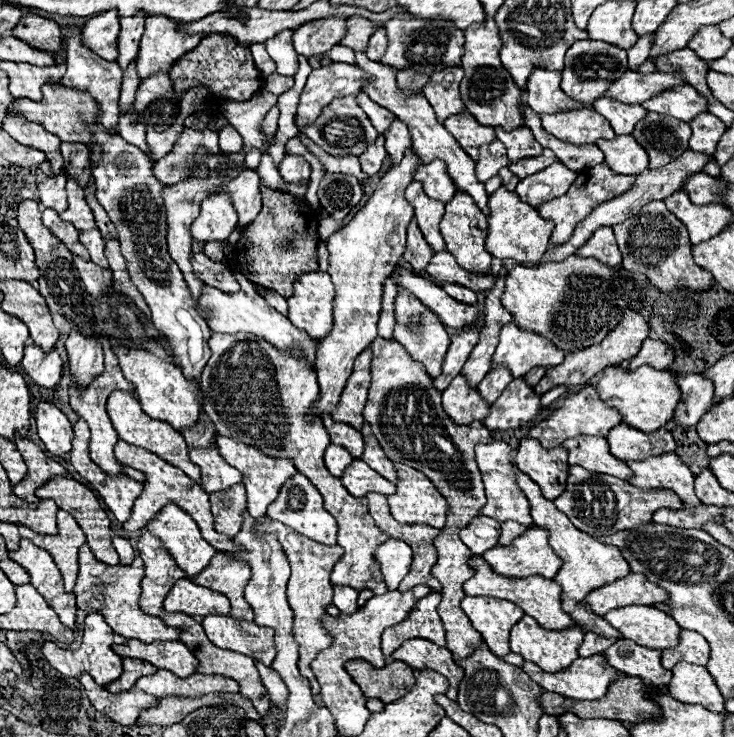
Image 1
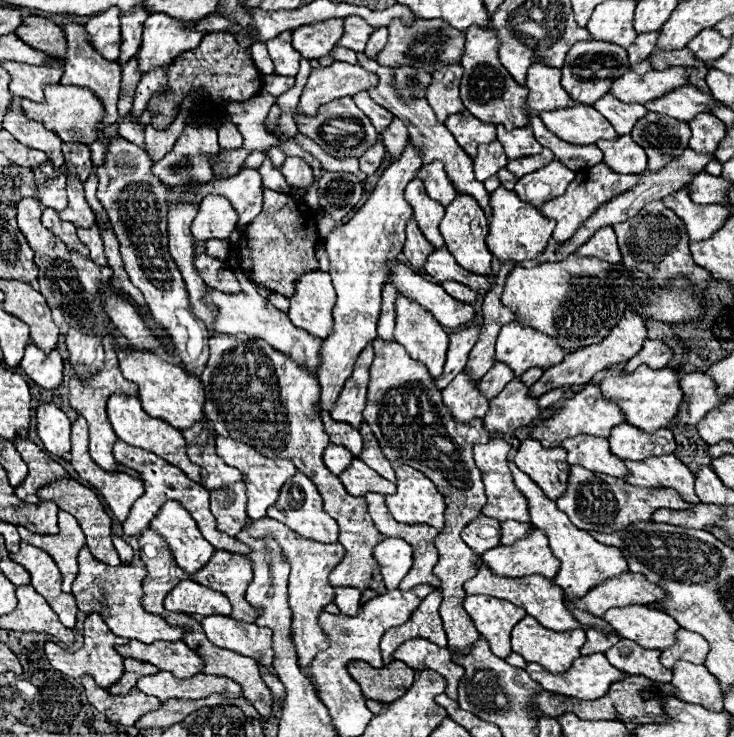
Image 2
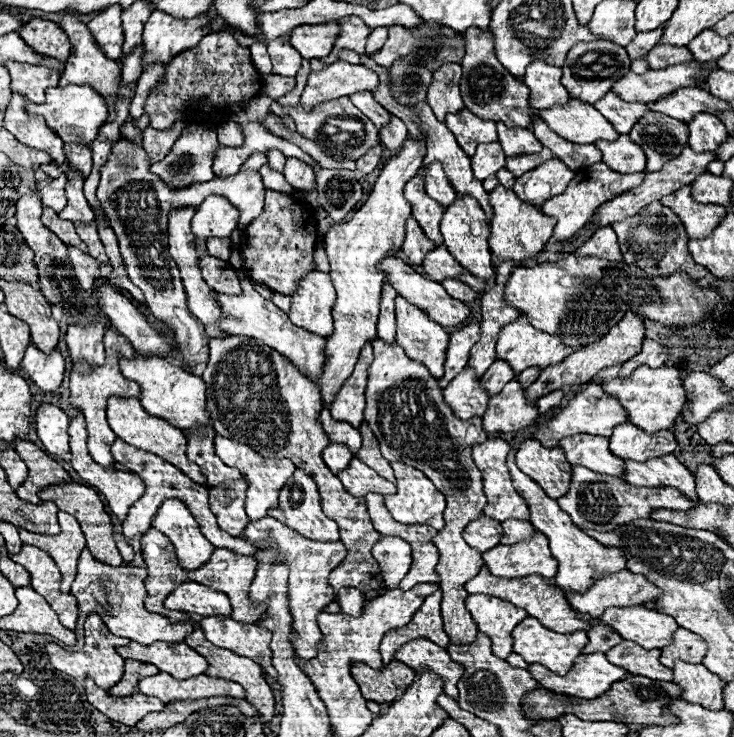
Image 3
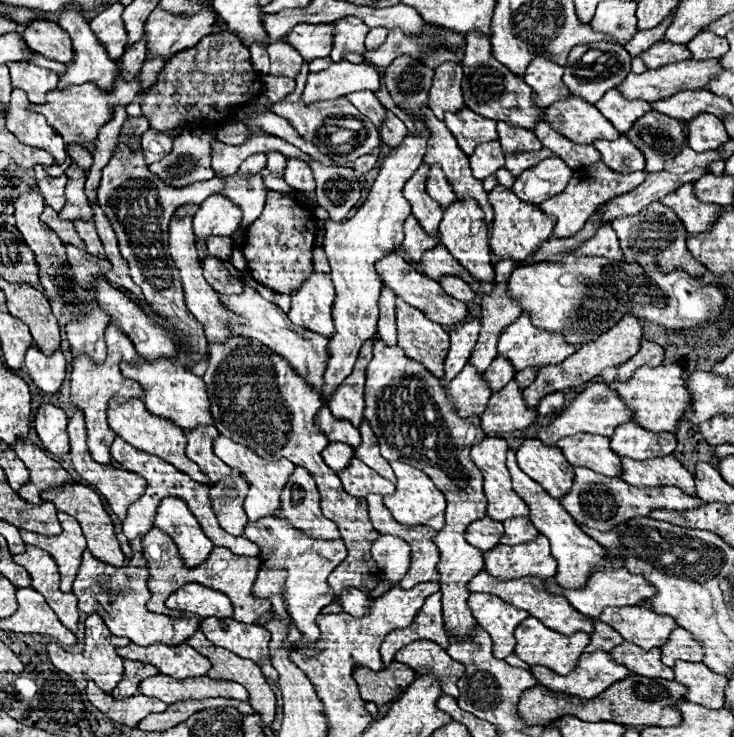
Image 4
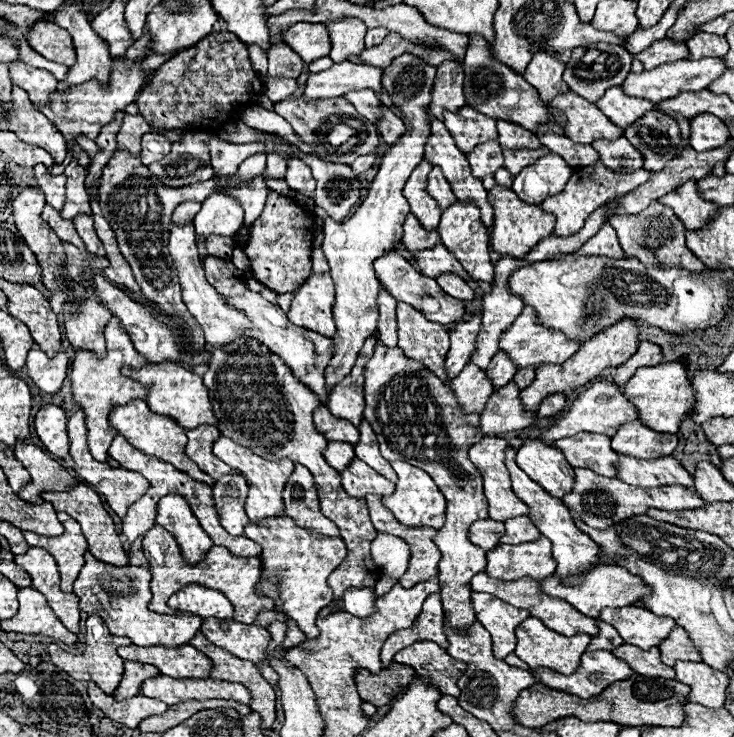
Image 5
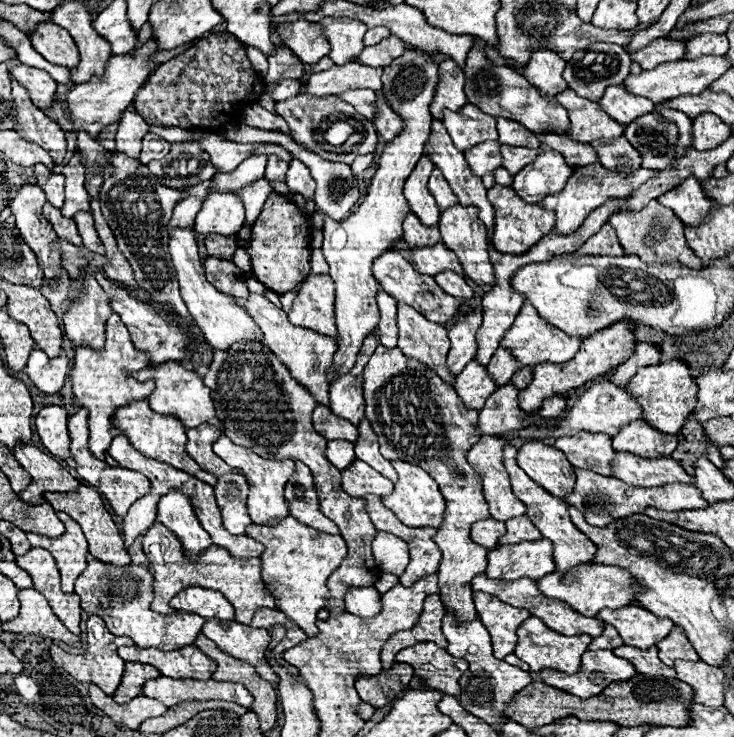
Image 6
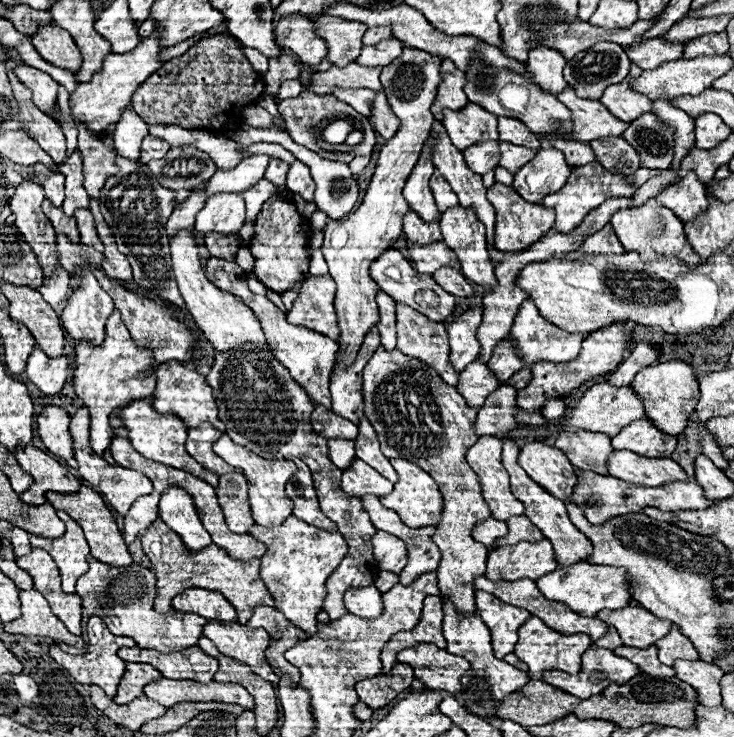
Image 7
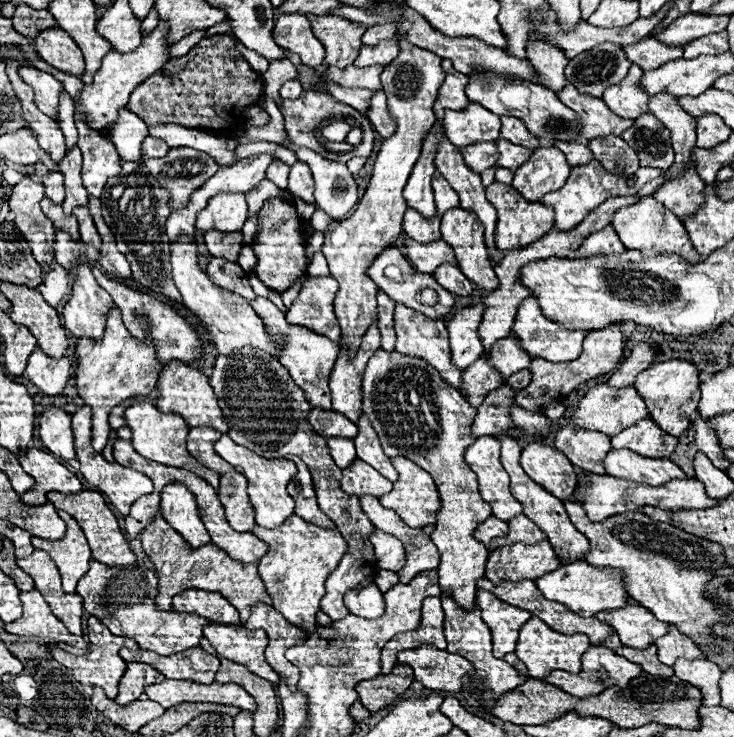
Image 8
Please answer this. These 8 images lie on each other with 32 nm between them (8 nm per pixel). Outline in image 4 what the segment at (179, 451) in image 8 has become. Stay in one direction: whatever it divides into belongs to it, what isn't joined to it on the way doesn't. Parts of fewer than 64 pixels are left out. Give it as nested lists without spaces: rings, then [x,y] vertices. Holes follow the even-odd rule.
[[[140,398],[128,400],[124,404],[118,404],[118,402],[112,400],[110,408],[108,408],[108,424],[110,424],[110,428],[118,436],[122,436],[134,448],[138,448],[138,450],[142,450],[146,454],[154,454],[154,456],[158,456],[158,458],[174,464],[178,470],[186,472],[190,478],[194,478],[200,484],[212,484],[210,478],[206,478],[206,474],[202,474],[200,468],[186,458],[186,454],[184,454],[184,448],[186,448],[186,434],[184,434],[184,430],[178,428],[178,426],[174,426],[170,420],[166,420],[162,416],[150,414]]]

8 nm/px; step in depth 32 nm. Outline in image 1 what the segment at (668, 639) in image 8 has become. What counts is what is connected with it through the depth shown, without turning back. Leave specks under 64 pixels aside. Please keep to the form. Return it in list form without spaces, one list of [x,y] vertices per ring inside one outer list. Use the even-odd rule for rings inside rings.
[[[680,630],[680,638],[678,638],[678,646],[674,650],[664,650],[662,652],[662,666],[672,670],[676,662],[684,660],[690,664],[700,664],[704,666],[708,662],[708,654],[710,654],[710,646],[708,642],[690,630]]]

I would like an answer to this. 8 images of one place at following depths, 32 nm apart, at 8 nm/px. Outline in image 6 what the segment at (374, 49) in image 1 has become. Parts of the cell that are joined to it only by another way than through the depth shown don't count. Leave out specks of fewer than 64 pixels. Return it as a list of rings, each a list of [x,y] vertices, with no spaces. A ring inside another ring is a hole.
[[[378,26],[378,28],[370,28],[366,34],[364,34],[364,44],[366,46],[374,46],[378,42],[382,42],[384,38],[390,36],[390,30],[386,30],[384,26]]]

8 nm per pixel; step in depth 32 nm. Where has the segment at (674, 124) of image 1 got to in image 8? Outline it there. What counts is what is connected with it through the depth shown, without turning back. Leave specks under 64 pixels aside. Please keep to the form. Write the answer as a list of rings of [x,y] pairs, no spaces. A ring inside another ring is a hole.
[[[652,114],[636,118],[634,126],[628,128],[622,138],[638,154],[640,166],[668,170],[674,162],[670,130],[662,126]]]

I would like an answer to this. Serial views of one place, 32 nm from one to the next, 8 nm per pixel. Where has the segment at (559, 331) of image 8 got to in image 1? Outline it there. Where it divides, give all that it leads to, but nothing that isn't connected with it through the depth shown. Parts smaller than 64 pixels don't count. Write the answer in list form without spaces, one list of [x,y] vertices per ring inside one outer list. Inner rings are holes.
[[[510,322],[500,330],[500,342],[492,358],[492,368],[506,366],[514,378],[518,378],[532,368],[552,368],[562,360],[564,352],[558,350],[548,338],[534,334],[532,330],[522,330]]]

